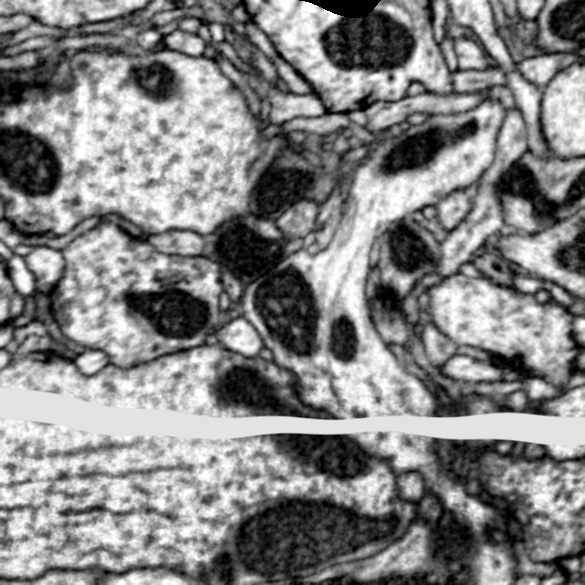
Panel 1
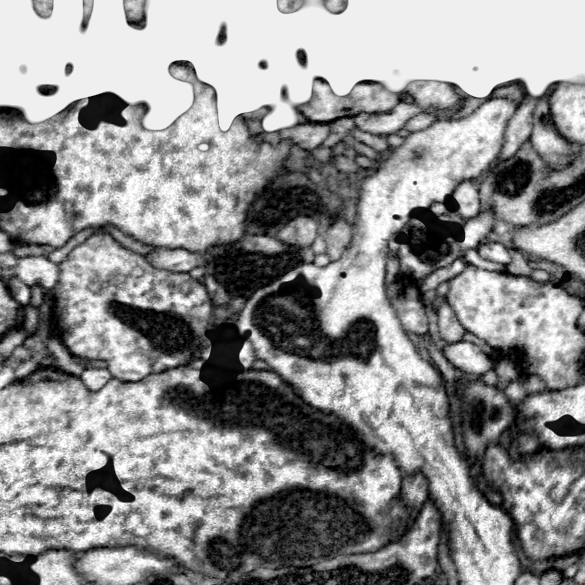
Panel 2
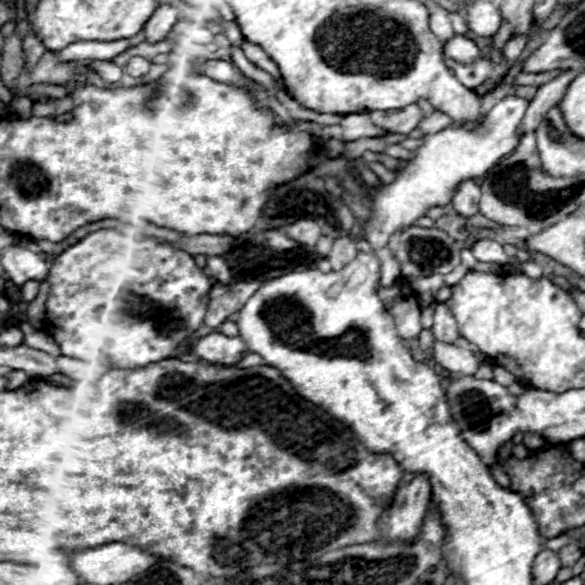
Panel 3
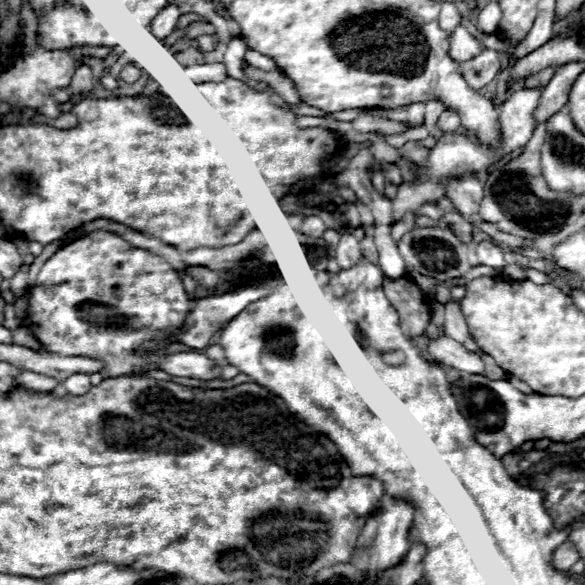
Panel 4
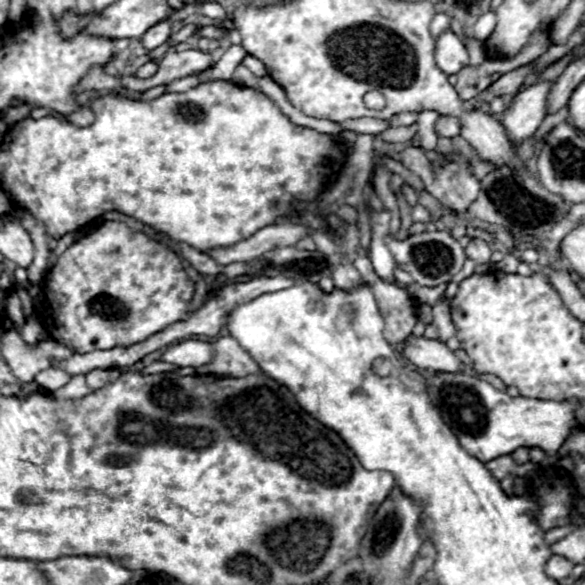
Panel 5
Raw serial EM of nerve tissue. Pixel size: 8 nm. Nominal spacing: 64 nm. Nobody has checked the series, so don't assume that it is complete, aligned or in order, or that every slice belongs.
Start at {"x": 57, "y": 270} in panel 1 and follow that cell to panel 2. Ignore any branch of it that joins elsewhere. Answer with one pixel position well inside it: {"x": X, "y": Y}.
{"x": 33, "y": 271}

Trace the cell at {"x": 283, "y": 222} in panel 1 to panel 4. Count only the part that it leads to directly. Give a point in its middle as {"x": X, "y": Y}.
{"x": 314, "y": 228}

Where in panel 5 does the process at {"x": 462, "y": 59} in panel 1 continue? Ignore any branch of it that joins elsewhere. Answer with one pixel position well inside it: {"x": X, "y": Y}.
{"x": 451, "y": 56}

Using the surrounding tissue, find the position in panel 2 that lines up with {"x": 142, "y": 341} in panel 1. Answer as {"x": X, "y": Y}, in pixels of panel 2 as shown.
{"x": 138, "y": 360}

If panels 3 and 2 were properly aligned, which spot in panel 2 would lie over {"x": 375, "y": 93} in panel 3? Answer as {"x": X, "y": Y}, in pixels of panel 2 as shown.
{"x": 362, "y": 99}

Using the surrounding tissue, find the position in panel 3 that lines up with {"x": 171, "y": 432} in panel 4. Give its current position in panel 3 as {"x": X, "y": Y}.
{"x": 182, "y": 418}

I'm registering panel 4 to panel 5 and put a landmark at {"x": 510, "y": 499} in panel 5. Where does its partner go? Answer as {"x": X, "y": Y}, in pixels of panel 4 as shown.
{"x": 524, "y": 489}

